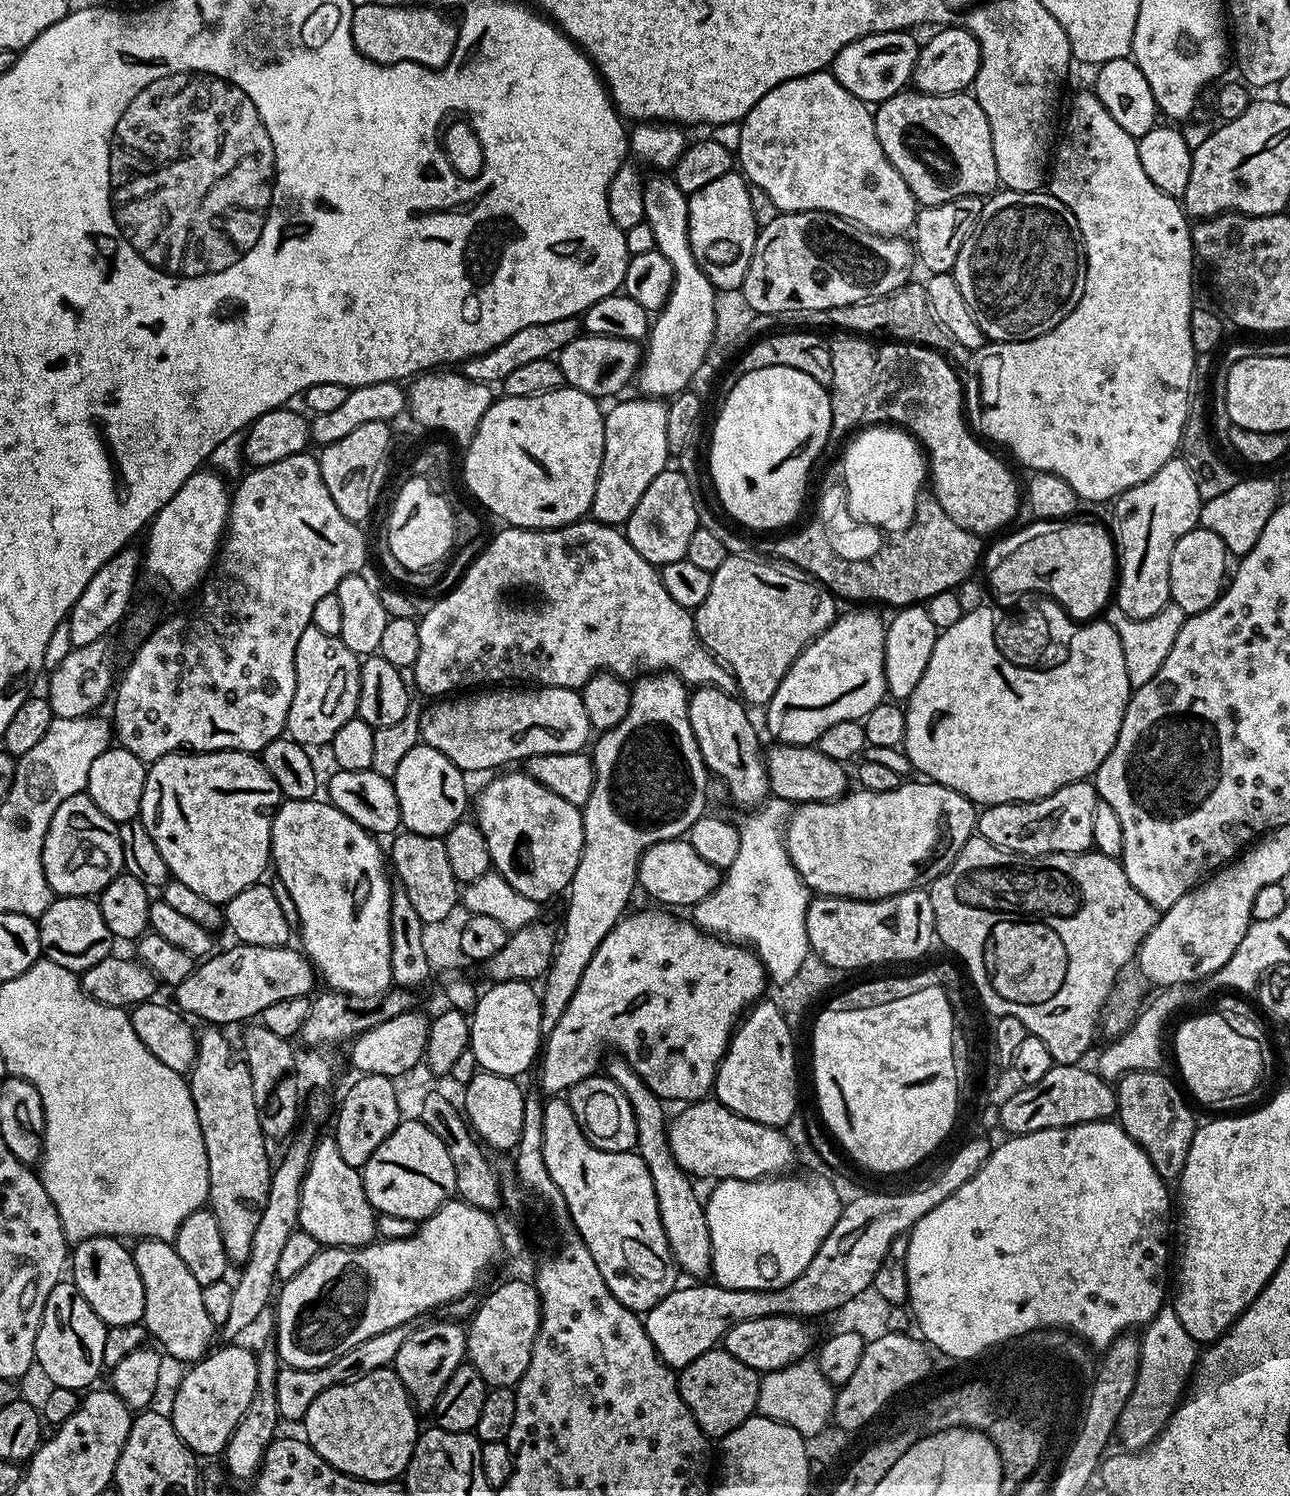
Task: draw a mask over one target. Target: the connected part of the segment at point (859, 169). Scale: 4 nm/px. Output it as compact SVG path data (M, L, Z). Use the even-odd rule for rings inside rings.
M825 70L806 74L802 78L790 78L778 86L774 86L774 90L770 90L770 94L766 94L744 115L743 120L739 121L739 125L741 141L734 153L735 159L738 161L739 171L746 177L749 185L766 190L766 194L770 196L774 206L780 212L829 212L835 216L851 220L858 227L865 228L867 232L897 238L903 237L911 229L912 223L916 221L918 207L916 199L910 186L906 186L906 182L902 182L902 174L898 174L898 170L894 170L890 158L886 158L886 154L882 150L882 142L878 142L873 109L863 100L854 98L854 94L850 94L850 90L846 90L846 86L842 86L833 78L831 71Z

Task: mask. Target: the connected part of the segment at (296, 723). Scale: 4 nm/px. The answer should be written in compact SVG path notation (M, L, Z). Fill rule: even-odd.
M309 626L302 630L294 654L294 698L284 723L287 739L303 744L309 750L331 745L334 734L357 715L360 693L361 657L355 656L339 636L331 636Z

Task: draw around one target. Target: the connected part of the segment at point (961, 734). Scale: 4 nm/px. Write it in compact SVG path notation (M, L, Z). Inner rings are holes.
M985 606L973 612L966 612L961 620L954 622L954 626L943 629L937 635L934 654L930 654L930 662L926 662L926 674L922 674L918 686L914 686L914 694L910 694L903 705L906 730L902 751L908 756L913 769L917 773L920 771L924 775L921 777L927 778L931 783L941 784L950 790L958 790L958 794L962 794L977 806L1021 804L1041 800L1076 780L1095 777L1096 771L1102 766L1102 762L1108 757L1118 738L1118 730L1122 730L1124 711L1128 705L1128 698L1134 691L1130 678L1126 678L1126 658L1122 658L1122 642L1114 626L1110 626L1104 618L1081 623L1076 629L1074 638L1070 638L1070 646L1059 664L1054 665L1053 668L1020 668L1017 664L1011 664L1006 662L1006 658L1002 658L996 645L997 617L992 616L990 609L991 607Z

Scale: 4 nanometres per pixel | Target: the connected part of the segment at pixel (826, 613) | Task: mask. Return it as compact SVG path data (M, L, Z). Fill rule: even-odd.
M731 554L726 558L726 562L722 562L722 566L718 566L718 570L712 573L712 581L710 582L710 594L706 594L702 606L698 606L694 610L694 619L696 622L696 633L701 642L703 642L708 651L732 673L736 679L736 692L739 699L745 705L760 704L767 706L770 698L774 698L774 690L778 690L778 686L782 682L782 678L786 678L786 670L790 670L790 666L798 658L798 654L802 654L802 650L811 640L818 638L818 634L822 634L825 630L836 621L838 615L837 597L823 583L817 582L815 579L807 578L803 580L800 576L791 576L788 572L779 572L776 568L771 568L768 564L763 564L760 560L748 560L747 555L733 556Z

